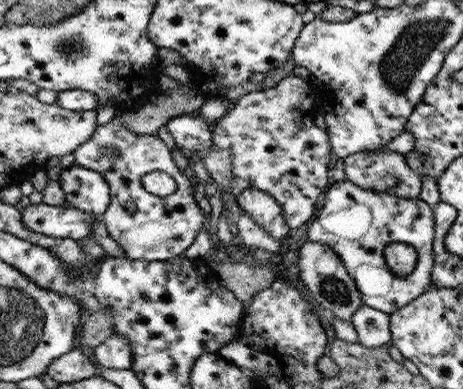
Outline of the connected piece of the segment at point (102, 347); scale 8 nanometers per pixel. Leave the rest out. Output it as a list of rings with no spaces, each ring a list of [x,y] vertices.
[[[112,333],[97,348],[92,350],[91,355],[96,364],[116,369],[132,368],[132,345],[128,337],[122,337],[120,333]]]

